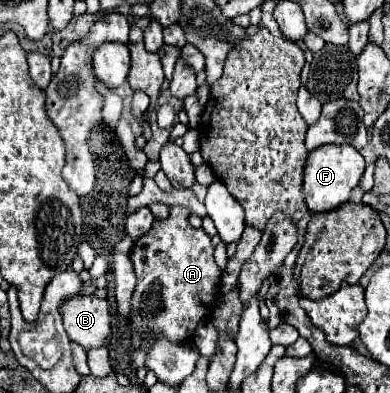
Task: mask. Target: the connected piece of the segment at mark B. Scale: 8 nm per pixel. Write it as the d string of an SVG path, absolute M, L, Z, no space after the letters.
M69 296L61 304L67 336L83 348L105 346L111 336L109 302L95 296Z

